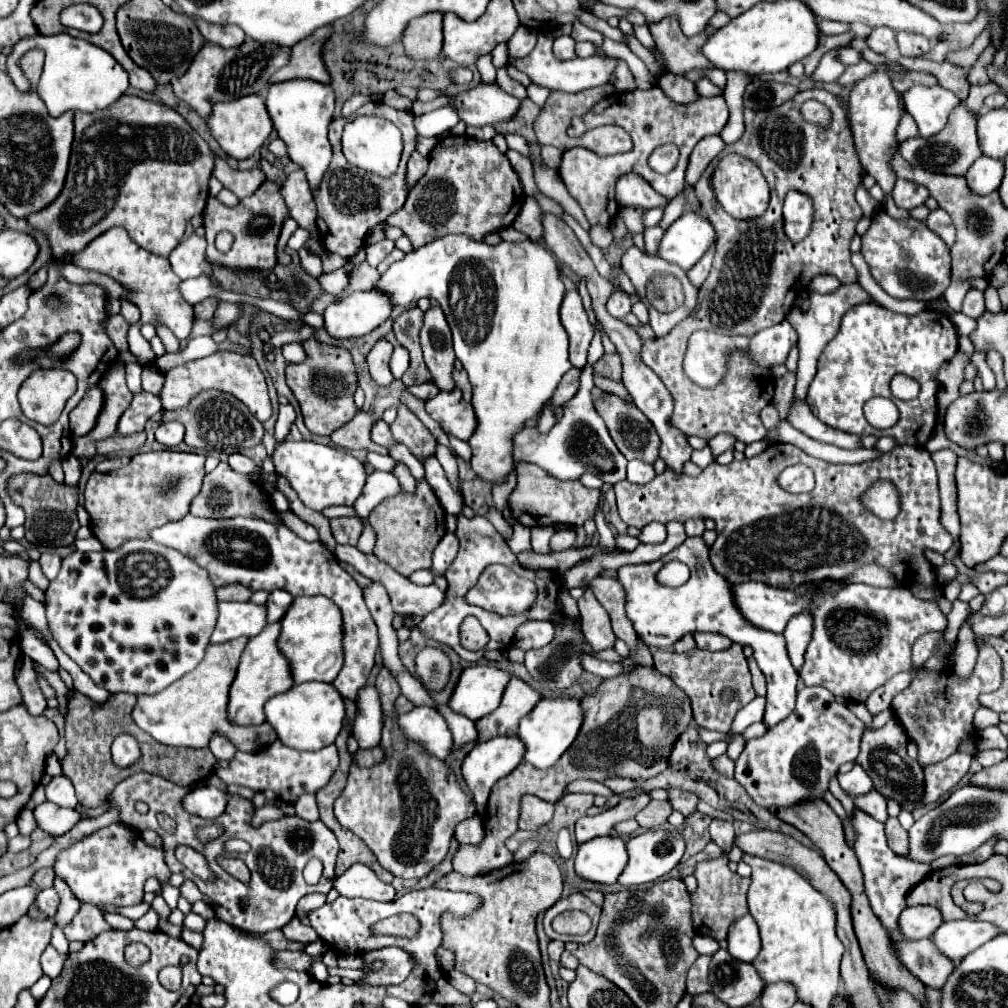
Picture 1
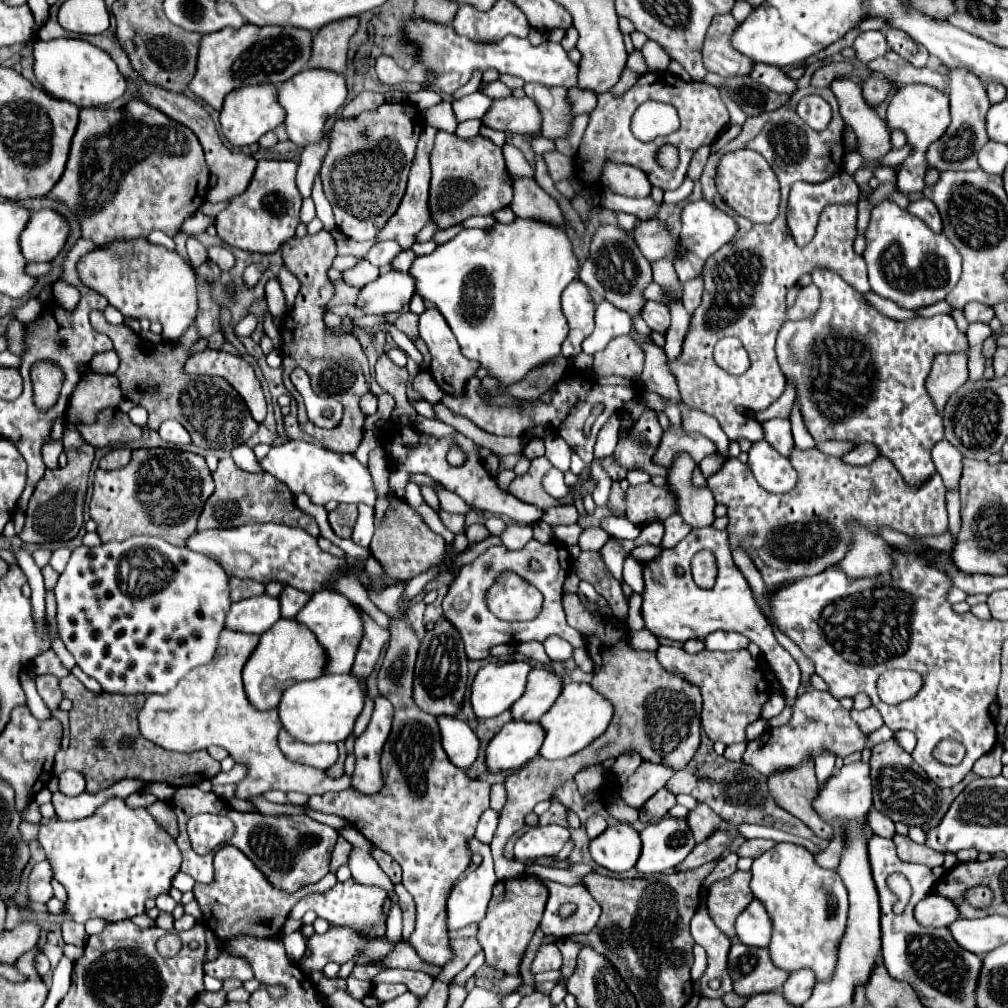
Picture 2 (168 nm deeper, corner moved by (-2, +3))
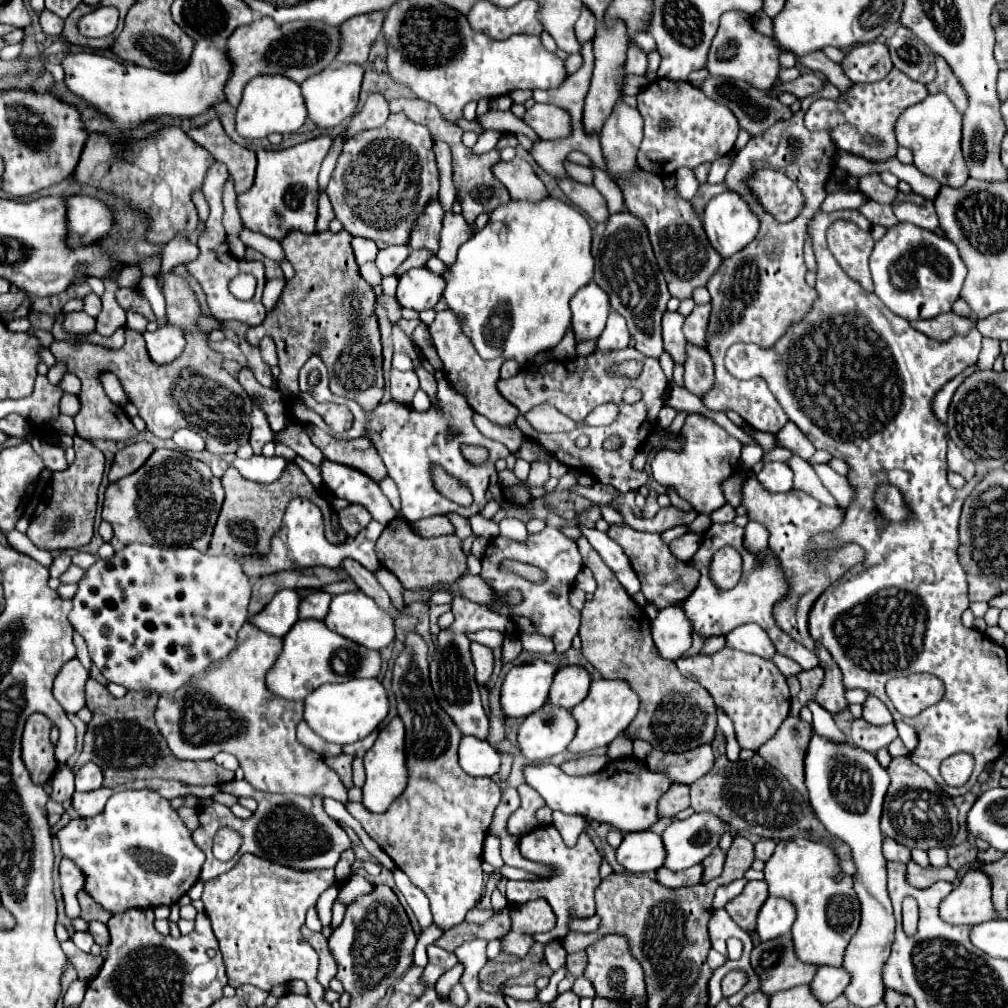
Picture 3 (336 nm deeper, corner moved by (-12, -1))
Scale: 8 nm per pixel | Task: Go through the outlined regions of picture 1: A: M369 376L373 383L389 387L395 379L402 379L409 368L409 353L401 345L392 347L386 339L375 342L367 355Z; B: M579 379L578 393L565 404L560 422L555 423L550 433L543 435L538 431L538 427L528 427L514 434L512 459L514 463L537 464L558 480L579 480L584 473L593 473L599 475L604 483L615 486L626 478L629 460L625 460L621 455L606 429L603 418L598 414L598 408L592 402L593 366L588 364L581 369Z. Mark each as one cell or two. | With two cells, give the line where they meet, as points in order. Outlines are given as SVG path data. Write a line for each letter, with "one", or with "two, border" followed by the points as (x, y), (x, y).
A: two, border (393, 348), (389, 357), (389, 367), (394, 379)
B: one

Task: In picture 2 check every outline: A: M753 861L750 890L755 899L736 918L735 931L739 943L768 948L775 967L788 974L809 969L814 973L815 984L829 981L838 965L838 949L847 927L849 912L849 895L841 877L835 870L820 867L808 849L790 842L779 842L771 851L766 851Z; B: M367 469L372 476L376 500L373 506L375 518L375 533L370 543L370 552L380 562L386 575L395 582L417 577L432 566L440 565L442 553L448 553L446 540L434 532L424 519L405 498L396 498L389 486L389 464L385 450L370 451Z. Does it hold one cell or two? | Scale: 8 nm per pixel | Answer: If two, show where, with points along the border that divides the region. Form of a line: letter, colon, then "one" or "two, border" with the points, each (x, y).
A: two, border (755, 899), (761, 903), (769, 916), (771, 932), (767, 947)
B: one

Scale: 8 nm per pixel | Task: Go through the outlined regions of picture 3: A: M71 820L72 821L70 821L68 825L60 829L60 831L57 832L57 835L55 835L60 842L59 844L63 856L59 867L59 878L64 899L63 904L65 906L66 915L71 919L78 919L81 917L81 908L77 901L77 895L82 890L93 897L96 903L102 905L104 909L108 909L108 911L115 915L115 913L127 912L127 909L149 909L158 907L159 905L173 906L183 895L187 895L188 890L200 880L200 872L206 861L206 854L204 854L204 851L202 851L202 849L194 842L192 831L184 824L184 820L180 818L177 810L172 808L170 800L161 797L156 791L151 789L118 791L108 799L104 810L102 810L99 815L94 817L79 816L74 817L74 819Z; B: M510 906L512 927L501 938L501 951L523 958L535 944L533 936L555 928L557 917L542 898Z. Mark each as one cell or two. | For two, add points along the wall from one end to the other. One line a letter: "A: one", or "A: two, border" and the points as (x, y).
A: two, border (63, 857), (66, 856), (70, 859), (83, 873), (83, 889)
B: one

